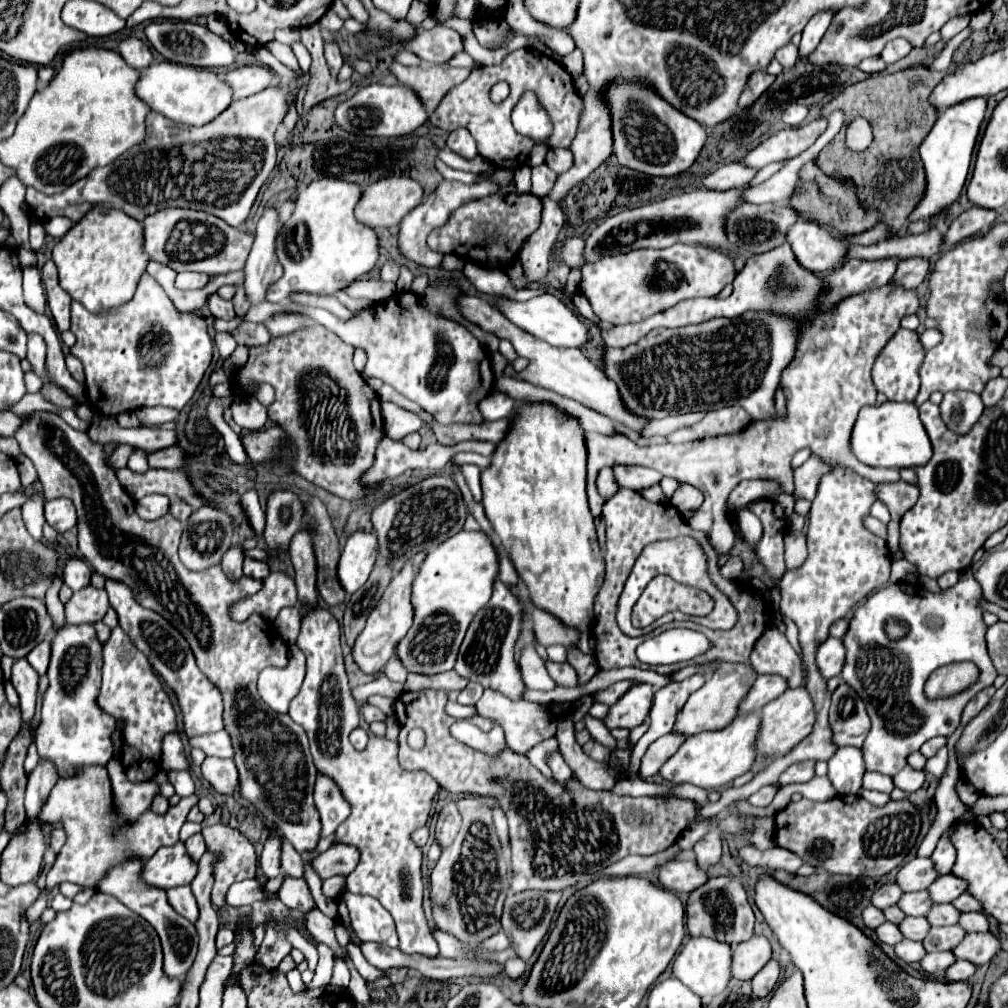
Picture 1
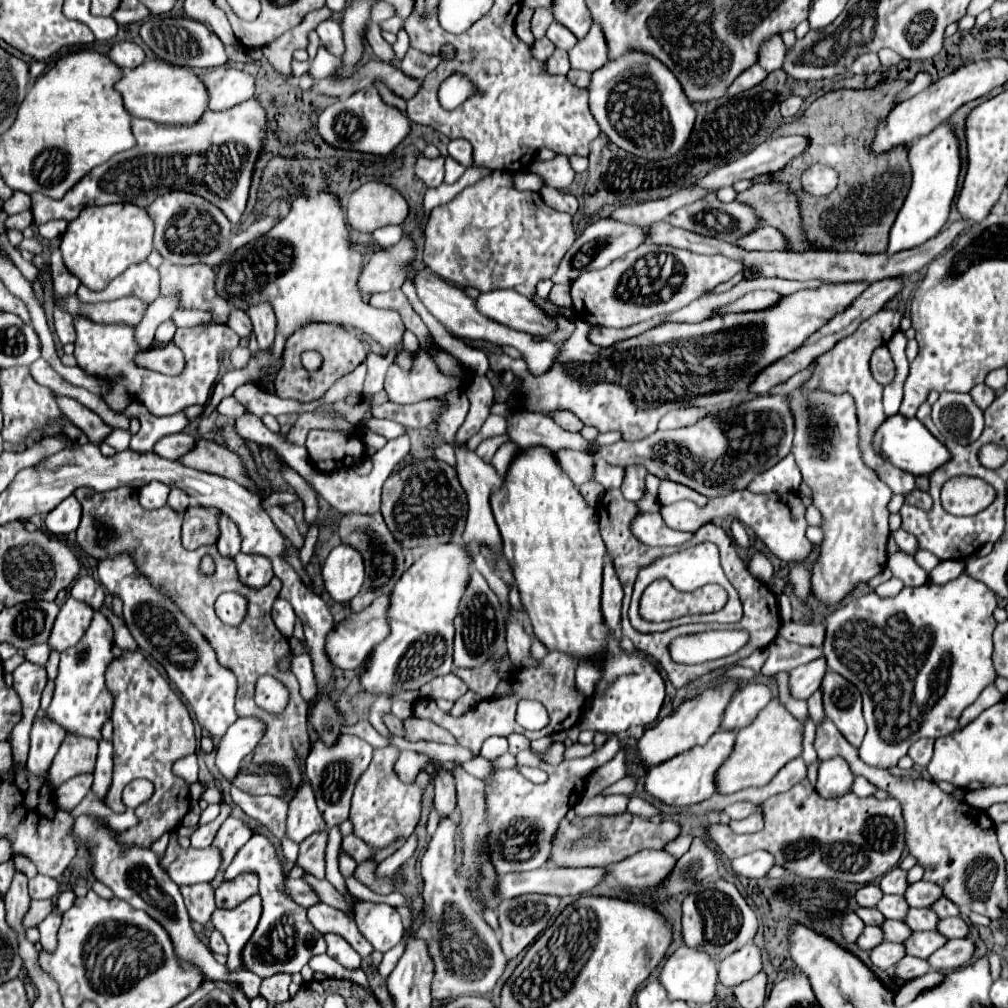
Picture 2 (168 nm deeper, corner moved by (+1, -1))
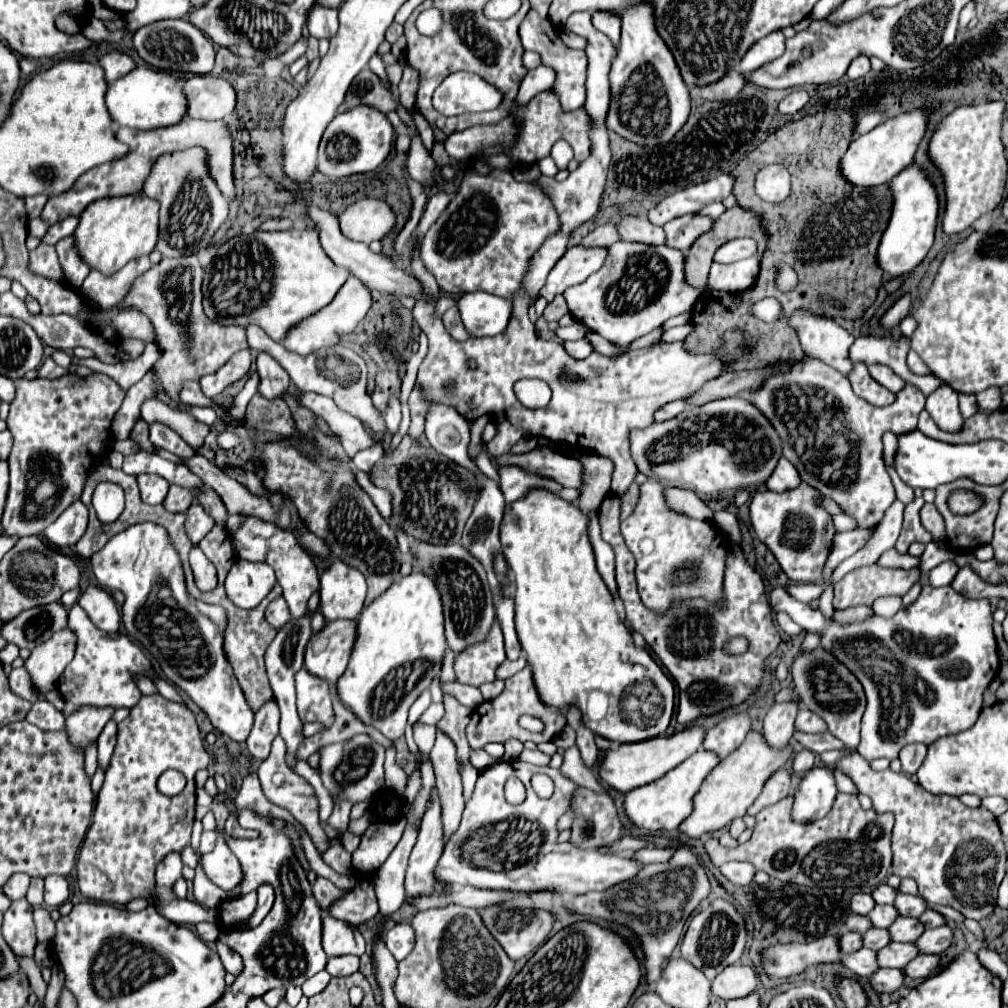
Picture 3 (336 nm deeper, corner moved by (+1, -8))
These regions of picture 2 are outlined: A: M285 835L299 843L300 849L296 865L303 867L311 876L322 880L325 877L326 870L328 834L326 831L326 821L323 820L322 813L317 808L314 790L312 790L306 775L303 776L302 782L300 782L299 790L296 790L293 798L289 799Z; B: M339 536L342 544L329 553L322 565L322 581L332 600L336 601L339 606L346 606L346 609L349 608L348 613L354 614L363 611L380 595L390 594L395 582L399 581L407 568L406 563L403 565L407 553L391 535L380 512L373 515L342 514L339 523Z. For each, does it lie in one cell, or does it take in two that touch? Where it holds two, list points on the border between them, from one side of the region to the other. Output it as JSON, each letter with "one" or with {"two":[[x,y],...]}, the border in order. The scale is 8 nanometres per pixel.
{"A":{"two":[[325,830],[312,832],[299,843]]},"B":{"two":[[342,544],[346,543],[360,553],[365,574],[361,587],[347,602],[346,606]]}}

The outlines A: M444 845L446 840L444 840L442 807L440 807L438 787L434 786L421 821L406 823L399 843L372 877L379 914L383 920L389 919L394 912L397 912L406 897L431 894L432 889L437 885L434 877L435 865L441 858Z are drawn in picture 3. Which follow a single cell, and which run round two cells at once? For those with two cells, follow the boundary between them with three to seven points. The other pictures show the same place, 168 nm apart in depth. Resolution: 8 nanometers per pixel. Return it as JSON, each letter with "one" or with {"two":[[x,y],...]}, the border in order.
{"A":{"two":[[419,822],[418,836],[410,851],[403,881],[406,896]]}}

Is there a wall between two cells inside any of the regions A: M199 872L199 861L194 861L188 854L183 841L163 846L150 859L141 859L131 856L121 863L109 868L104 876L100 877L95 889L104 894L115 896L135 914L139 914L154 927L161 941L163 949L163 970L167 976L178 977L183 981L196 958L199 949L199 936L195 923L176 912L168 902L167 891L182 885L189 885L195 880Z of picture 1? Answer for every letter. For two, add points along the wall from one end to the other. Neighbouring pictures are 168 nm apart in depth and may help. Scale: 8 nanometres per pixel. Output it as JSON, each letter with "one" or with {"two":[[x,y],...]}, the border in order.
{"A":{"two":[[147,859],[140,872],[140,876],[148,883],[167,890]]}}

